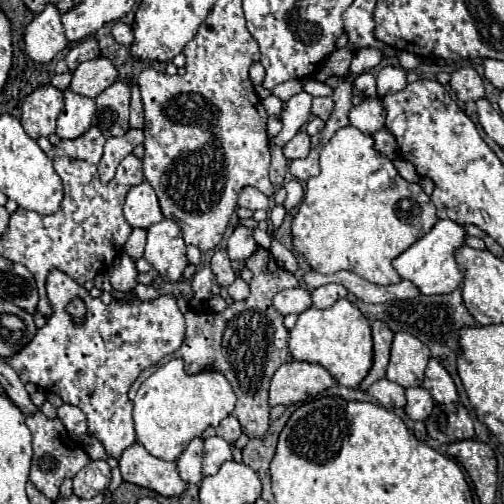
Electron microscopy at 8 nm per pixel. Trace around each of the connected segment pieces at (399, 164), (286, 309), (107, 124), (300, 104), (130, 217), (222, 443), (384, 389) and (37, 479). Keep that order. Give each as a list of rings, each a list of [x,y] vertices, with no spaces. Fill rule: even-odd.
[[[397,157],[393,163],[395,163],[395,169],[399,171],[399,175],[403,179],[407,179],[407,181],[419,181],[419,175],[417,175],[415,167],[409,161],[405,161],[403,157]]]
[[[295,287],[295,289],[285,289],[285,291],[279,291],[275,297],[273,297],[273,307],[281,313],[281,315],[287,315],[287,313],[303,313],[305,309],[309,309],[313,303],[311,303],[311,295],[307,289],[303,287]]]
[[[115,81],[103,93],[95,97],[97,113],[93,117],[93,125],[105,137],[125,135],[129,129],[129,95],[131,89],[123,81]]]
[[[301,91],[297,95],[293,95],[287,103],[287,109],[283,111],[281,115],[281,121],[283,121],[283,129],[277,137],[271,139],[271,143],[283,147],[289,139],[295,137],[295,133],[309,121],[309,115],[311,115],[311,95]]]
[[[147,181],[133,187],[127,193],[127,199],[123,205],[123,215],[133,229],[137,229],[137,227],[149,229],[151,225],[163,221],[163,213],[159,209],[157,195],[153,193],[153,187]]]
[[[209,437],[203,451],[203,475],[215,475],[219,467],[231,459],[231,445],[221,437]]]
[[[381,379],[377,383],[373,383],[367,393],[377,399],[383,407],[387,409],[395,409],[395,407],[405,407],[405,389],[393,381],[387,381],[387,379]]]
[[[35,411],[31,415],[25,417],[27,427],[33,433],[33,463],[31,463],[31,473],[29,473],[29,481],[51,501],[57,499],[59,495],[59,487],[63,483],[63,479],[73,479],[77,471],[81,471],[91,459],[85,453],[83,445],[77,443],[75,439],[69,437],[65,425],[55,417],[49,419],[45,417],[41,411]]]

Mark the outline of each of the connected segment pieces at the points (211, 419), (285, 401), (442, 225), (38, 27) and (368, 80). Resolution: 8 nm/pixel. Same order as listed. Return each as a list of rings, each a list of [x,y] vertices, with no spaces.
[[[171,359],[151,373],[133,399],[133,419],[137,441],[155,457],[177,461],[189,441],[199,437],[209,425],[217,427],[235,409],[235,393],[225,377],[213,369],[187,375],[181,359]]]
[[[291,361],[275,371],[269,387],[269,405],[287,407],[293,403],[301,403],[309,397],[319,395],[331,385],[335,385],[335,379],[325,367],[305,361]]]
[[[439,219],[425,237],[421,237],[407,251],[403,251],[399,257],[393,259],[393,267],[401,275],[401,279],[411,281],[421,291],[421,295],[451,293],[463,281],[461,269],[459,269],[459,265],[455,265],[455,259],[453,259],[453,251],[457,249],[457,245],[463,245],[463,243],[465,243],[463,225],[459,225],[451,219]]]
[[[49,3],[43,13],[35,15],[25,29],[25,53],[35,63],[49,63],[67,47],[67,43],[61,13],[53,3]]]
[[[361,73],[361,75],[353,81],[353,85],[355,85],[355,89],[357,89],[359,93],[363,93],[365,97],[377,97],[377,93],[375,93],[375,77],[373,77],[371,73]]]

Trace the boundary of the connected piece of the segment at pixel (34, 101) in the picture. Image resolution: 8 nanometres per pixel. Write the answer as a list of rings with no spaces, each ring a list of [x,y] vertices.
[[[53,85],[35,89],[23,101],[21,125],[31,139],[49,137],[55,133],[55,121],[63,109],[63,91]]]

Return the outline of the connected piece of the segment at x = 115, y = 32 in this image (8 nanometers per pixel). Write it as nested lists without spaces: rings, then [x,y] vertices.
[[[119,21],[119,23],[115,23],[113,27],[111,27],[111,35],[113,35],[113,39],[119,43],[119,45],[131,45],[133,43],[133,29],[131,29],[131,25],[127,25],[127,23],[123,23],[123,21]]]

